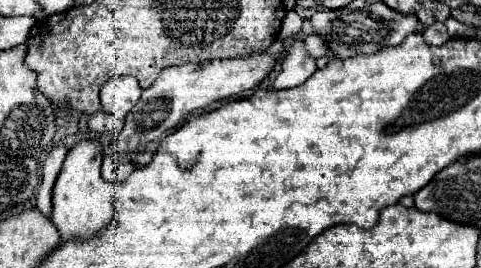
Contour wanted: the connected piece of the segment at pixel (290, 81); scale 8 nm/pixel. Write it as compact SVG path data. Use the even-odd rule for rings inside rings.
M297 34L297 36L293 36L289 40L287 56L285 56L285 60L281 64L281 72L275 76L271 86L275 90L295 88L295 86L303 84L315 70L317 70L315 58L309 56L309 52L305 50L303 34Z

